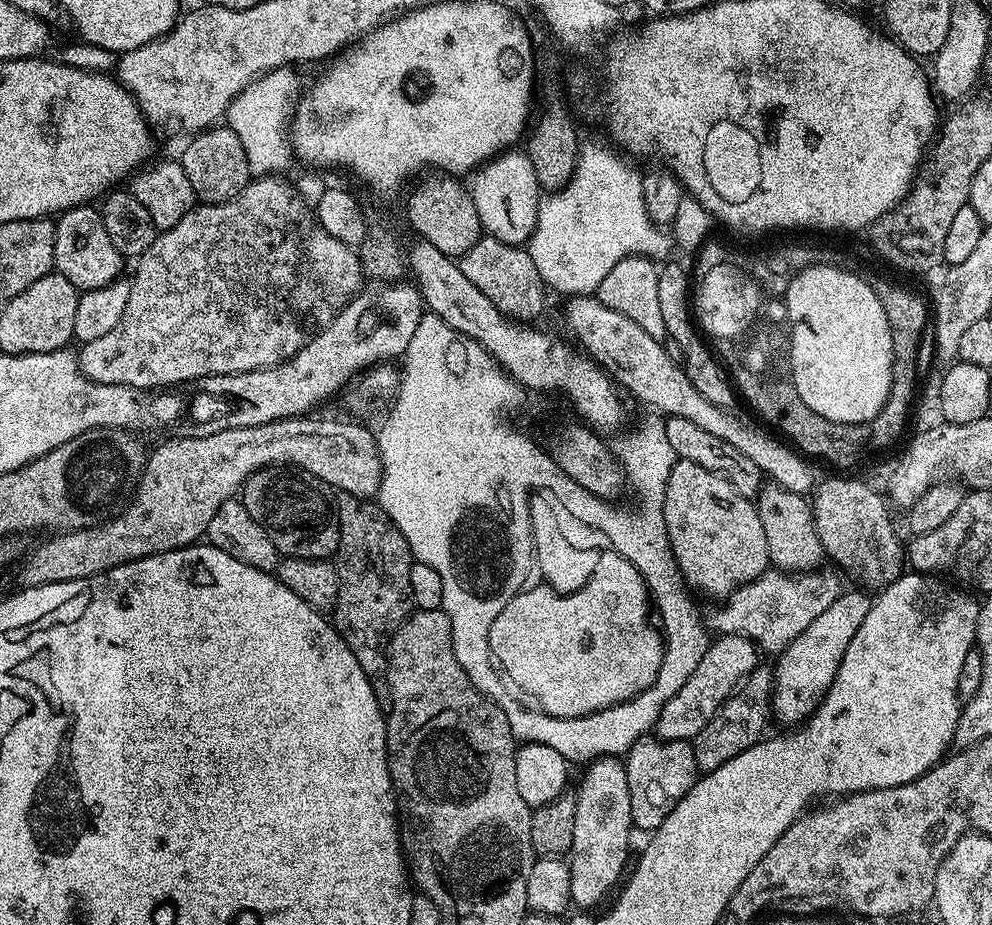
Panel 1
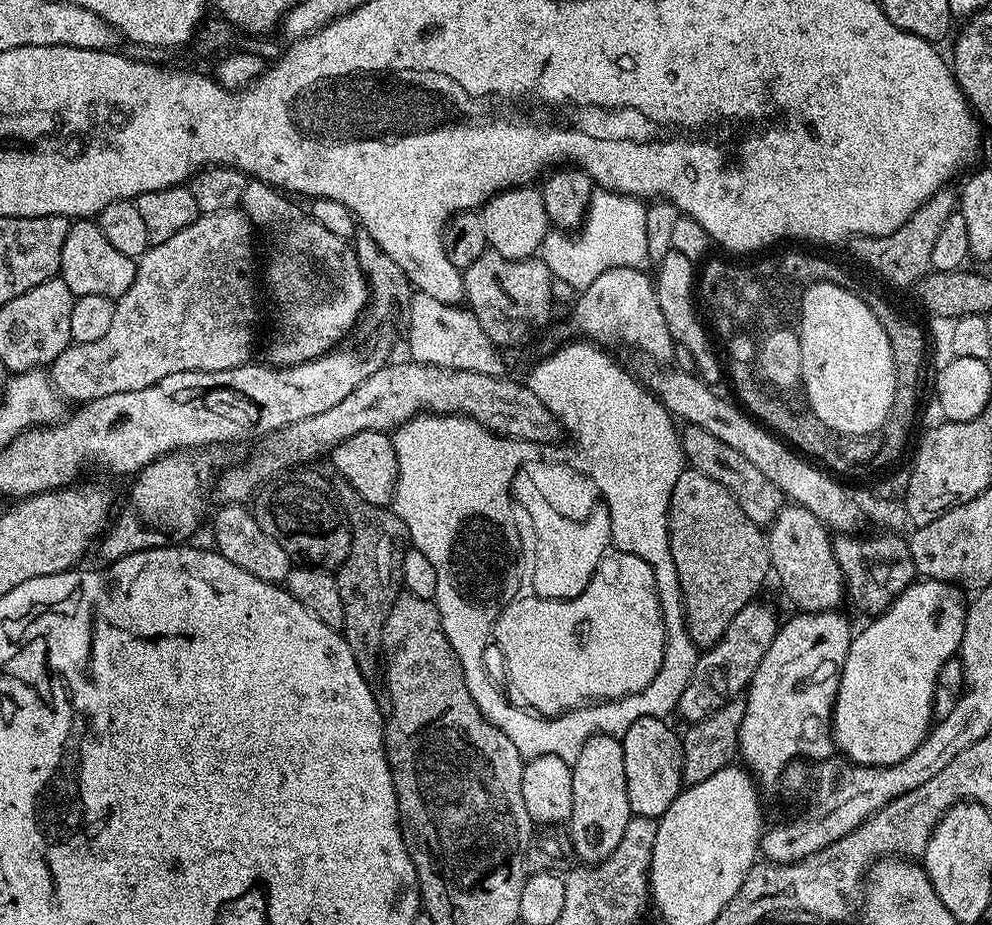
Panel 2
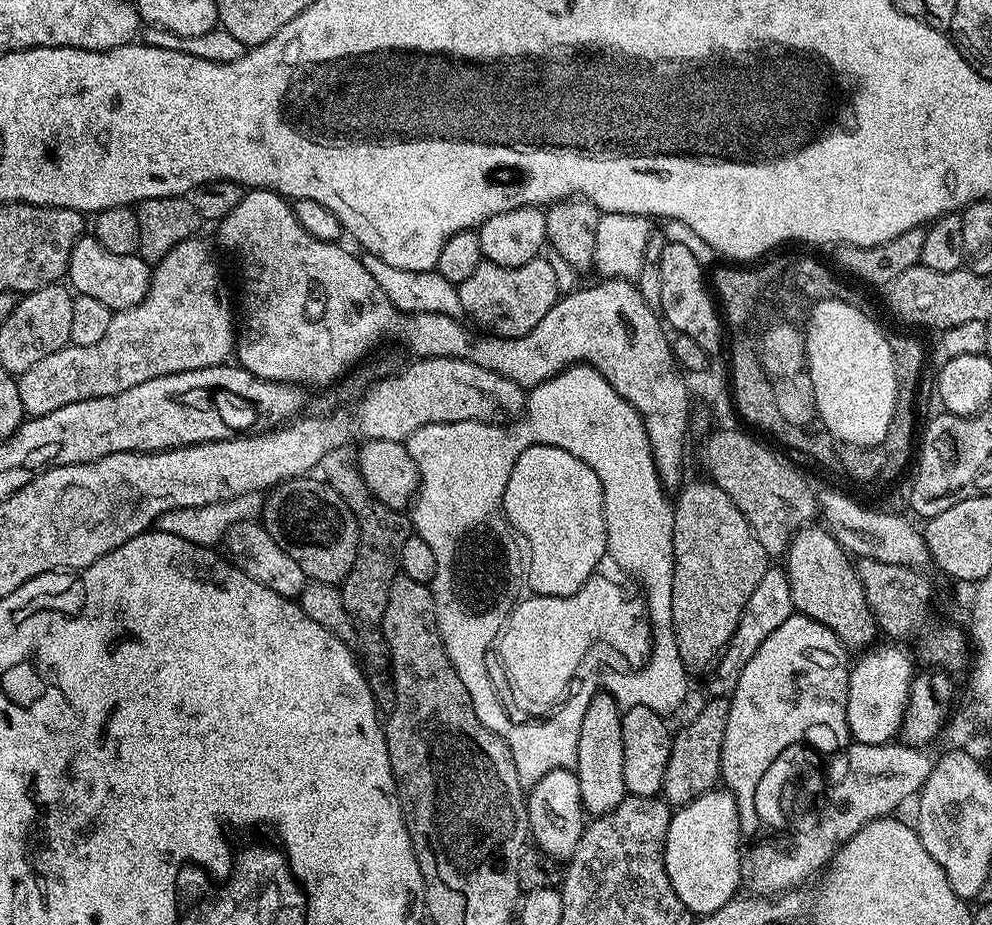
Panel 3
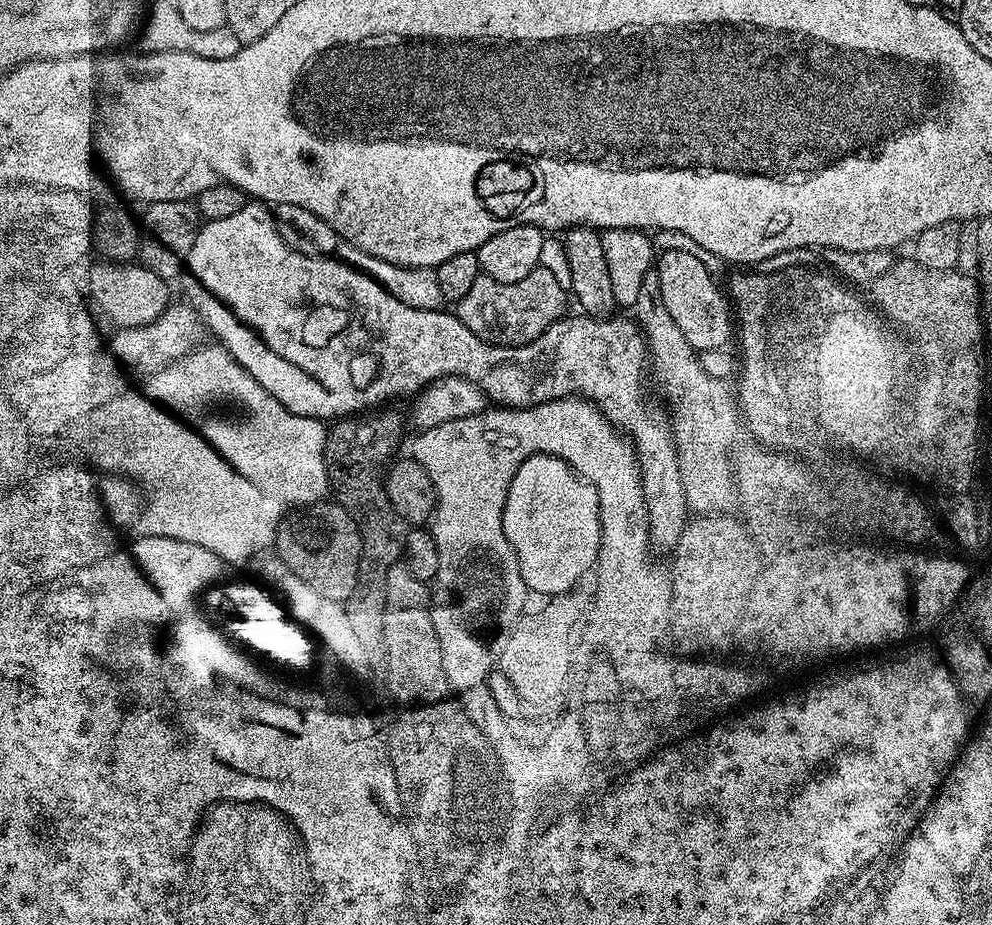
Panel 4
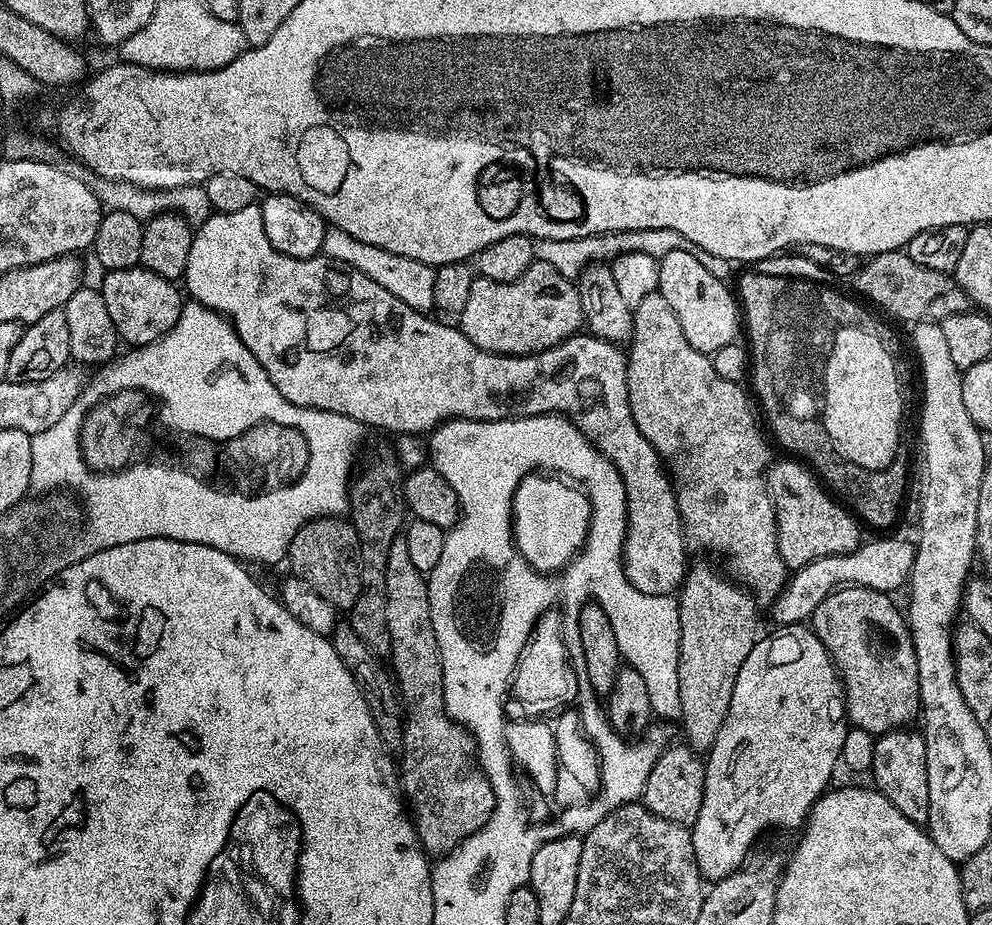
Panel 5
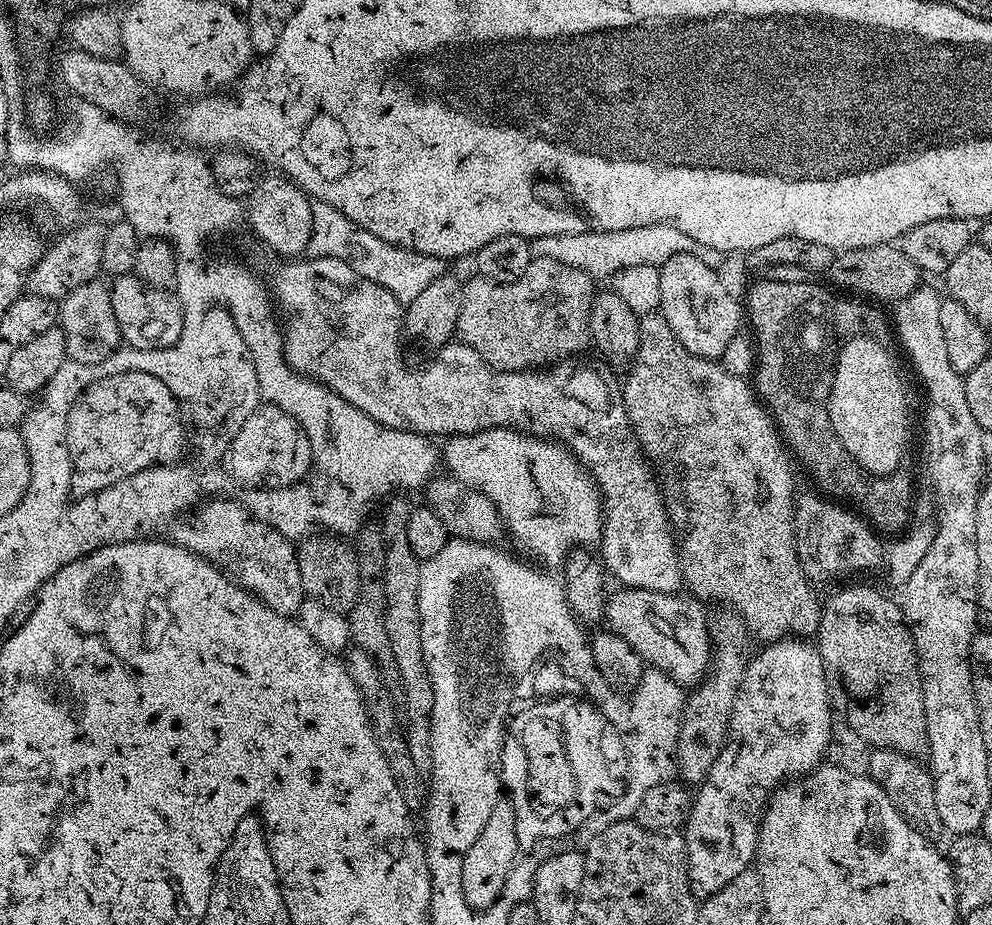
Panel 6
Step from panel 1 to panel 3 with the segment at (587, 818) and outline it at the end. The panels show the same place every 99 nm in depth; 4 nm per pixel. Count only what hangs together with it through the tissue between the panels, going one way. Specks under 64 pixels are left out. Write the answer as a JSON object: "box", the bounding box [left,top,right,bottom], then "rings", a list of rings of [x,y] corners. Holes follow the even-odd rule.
{"box":[575,697,624,817],"rings":[[[601,697],[592,704],[584,718],[583,731],[579,731],[575,773],[582,790],[584,811],[589,817],[604,816],[624,801],[622,778],[622,709],[616,700]]]}

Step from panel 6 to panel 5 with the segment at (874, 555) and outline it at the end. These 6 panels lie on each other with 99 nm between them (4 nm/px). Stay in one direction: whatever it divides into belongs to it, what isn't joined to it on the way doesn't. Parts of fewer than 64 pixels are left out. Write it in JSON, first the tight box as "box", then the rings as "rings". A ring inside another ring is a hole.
{"box":[766,459,862,570],"rings":[[[784,459],[788,460],[780,460],[777,464],[775,461],[766,473],[768,493],[772,496],[776,515],[778,550],[784,565],[795,570],[811,560],[830,554],[846,554],[859,548],[862,535],[857,517],[843,503],[833,499],[825,485],[799,459]]]}

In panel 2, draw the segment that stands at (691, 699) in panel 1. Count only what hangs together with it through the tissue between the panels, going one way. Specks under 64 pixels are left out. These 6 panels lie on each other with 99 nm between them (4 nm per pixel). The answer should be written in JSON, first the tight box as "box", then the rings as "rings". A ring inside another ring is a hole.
{"box":[678,603,778,721],"rings":[[[760,603],[742,606],[742,610],[734,614],[730,626],[726,626],[726,634],[722,634],[719,642],[697,655],[690,682],[686,682],[686,690],[682,690],[678,705],[679,715],[684,715],[685,721],[706,718],[729,700],[737,699],[754,678],[754,670],[758,670],[758,662],[762,662],[766,650],[770,650],[770,642],[774,642],[778,627],[775,610],[768,604]]]}

